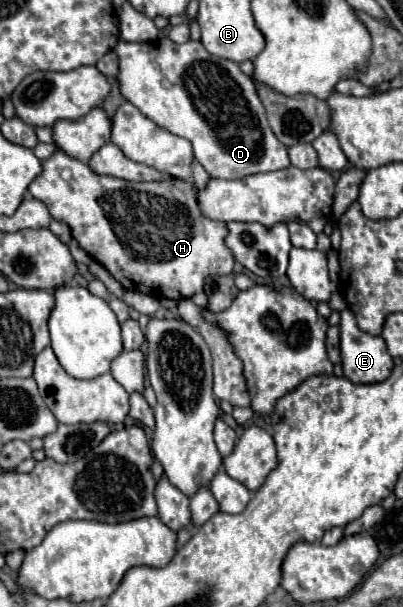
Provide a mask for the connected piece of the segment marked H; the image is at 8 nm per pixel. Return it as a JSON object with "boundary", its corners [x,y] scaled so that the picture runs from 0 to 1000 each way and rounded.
{"boundary":[[[136,249],[102,272],[107,282],[72,305],[72,318],[122,341],[132,361],[161,364],[176,374],[176,384],[196,397],[196,404],[236,430],[246,430],[310,476],[345,479],[390,493],[419,489],[444,496],[504,479],[504,460],[514,453],[568,453],[578,446],[578,420],[553,400],[563,387],[558,367],[499,354],[474,301],[454,295],[434,295],[429,301],[305,298],[290,292],[231,285],[216,269],[201,269],[161,255],[156,249]]]}

